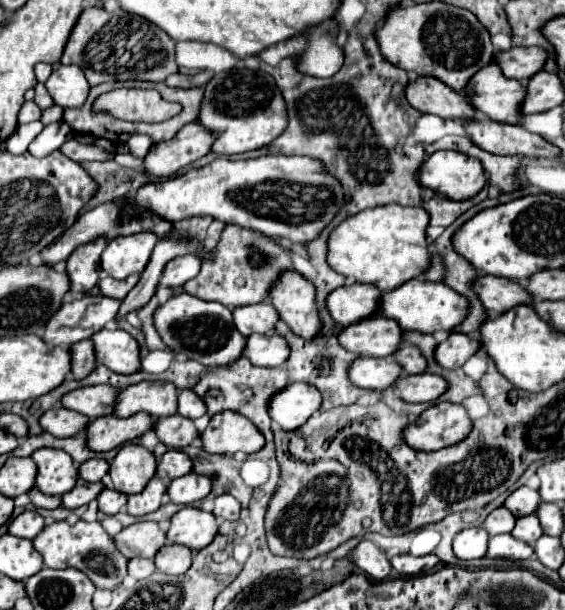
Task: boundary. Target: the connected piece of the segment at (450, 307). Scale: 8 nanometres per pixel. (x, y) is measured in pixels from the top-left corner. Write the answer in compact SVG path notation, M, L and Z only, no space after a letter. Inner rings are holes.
M409 280L397 290L381 296L381 314L397 320L403 330L419 330L431 334L437 330L457 328L469 314L469 300L441 282L433 284L433 282Z

